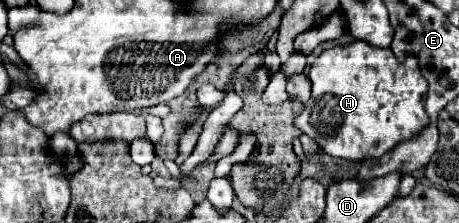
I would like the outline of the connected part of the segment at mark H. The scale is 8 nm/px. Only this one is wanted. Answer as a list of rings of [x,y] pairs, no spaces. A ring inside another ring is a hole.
[[[356,40],[350,46],[324,50],[314,60],[308,78],[312,82],[312,98],[294,118],[294,124],[308,134],[324,154],[352,162],[380,158],[428,126],[424,108],[428,82],[420,74],[414,56],[398,62],[392,50]]]

